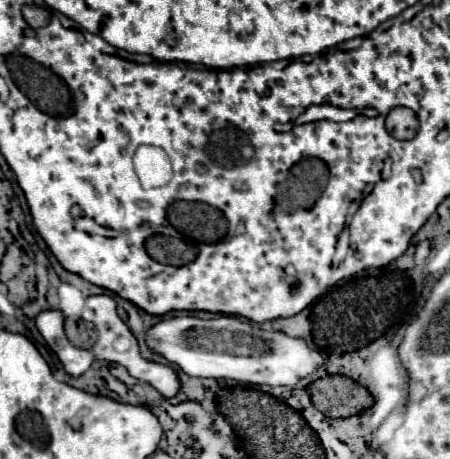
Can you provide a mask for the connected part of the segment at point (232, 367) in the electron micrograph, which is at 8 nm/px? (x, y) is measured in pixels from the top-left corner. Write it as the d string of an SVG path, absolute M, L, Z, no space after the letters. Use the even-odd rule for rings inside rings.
M195 315L163 319L149 329L147 345L191 377L221 377L249 385L295 385L323 365L319 351L309 349L303 339L279 331L263 331L231 315L215 319L199 319Z

